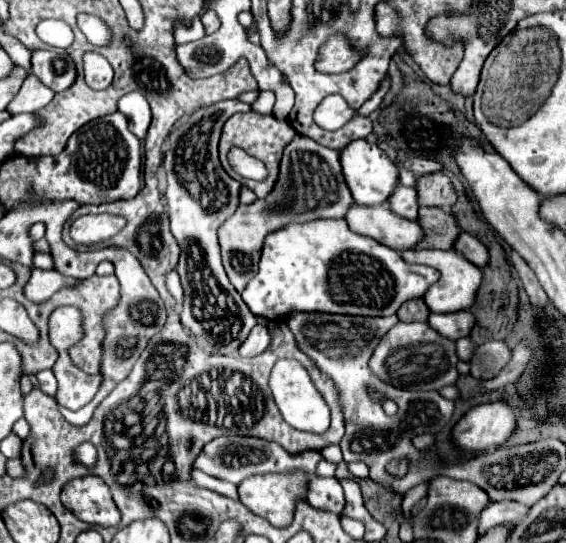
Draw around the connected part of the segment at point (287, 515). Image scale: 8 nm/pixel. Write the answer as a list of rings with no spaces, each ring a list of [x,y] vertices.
[[[297,469],[295,473],[267,473],[259,477],[249,477],[239,485],[239,501],[251,509],[255,515],[261,515],[267,519],[273,527],[289,527],[297,509],[297,501],[307,499],[307,487],[309,477],[303,473],[303,469]]]

